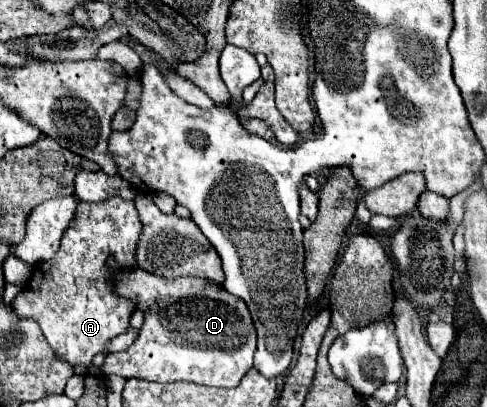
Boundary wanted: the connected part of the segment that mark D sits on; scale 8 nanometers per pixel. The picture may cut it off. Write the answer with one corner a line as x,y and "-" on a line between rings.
141,268
133,270
119,270
115,272
113,280
113,292
117,296
123,296
131,300
137,310
145,314
145,322
139,330
137,340
125,350
117,354
107,354
105,364
101,366
103,374
117,374
123,378
141,378
151,382
177,382
187,380
203,386
215,386
215,388
233,388
241,382
245,372
253,366
253,354
257,350
257,336
255,326
251,320
251,314
245,306
245,302
237,296
231,296
225,292
223,286
215,282
207,282
203,278
175,278
167,280
155,274
149,274

